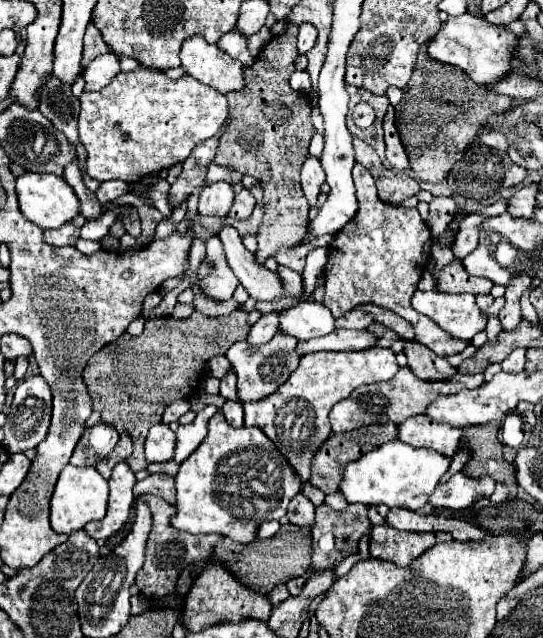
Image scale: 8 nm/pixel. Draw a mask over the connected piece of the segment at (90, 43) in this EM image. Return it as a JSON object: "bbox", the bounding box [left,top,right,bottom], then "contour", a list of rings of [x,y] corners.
{"bbox":[82,22,110,70],"contour":[[[92,22],[88,24],[88,30],[86,30],[86,36],[84,36],[84,54],[82,54],[82,70],[88,68],[88,64],[100,56],[100,54],[108,54],[110,48],[106,46],[106,42],[102,40],[100,32],[96,30],[96,26],[92,26]]]}

